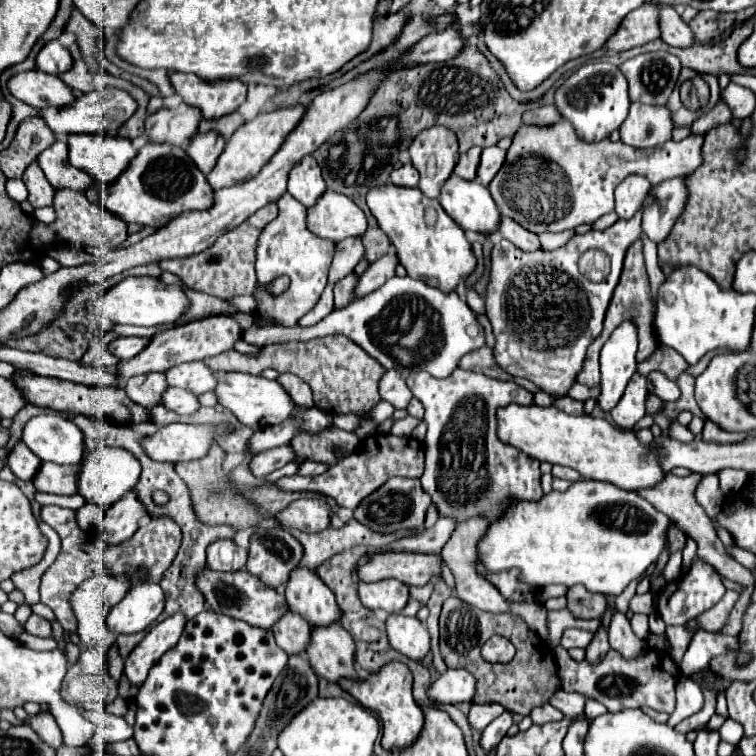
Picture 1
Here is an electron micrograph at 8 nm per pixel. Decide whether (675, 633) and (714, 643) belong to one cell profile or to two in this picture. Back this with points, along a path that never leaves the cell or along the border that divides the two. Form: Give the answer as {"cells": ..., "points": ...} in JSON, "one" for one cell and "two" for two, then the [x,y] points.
{"cells":"two","points":[[678,666],[681,664],[682,656],[685,655],[686,650],[689,648],[690,642],[693,638],[693,634]]}

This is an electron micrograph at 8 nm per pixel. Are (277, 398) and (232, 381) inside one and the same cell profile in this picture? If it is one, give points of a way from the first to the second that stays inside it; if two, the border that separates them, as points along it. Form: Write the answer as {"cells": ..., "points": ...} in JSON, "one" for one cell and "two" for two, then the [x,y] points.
{"cells":"one","points":[[254,394]]}

